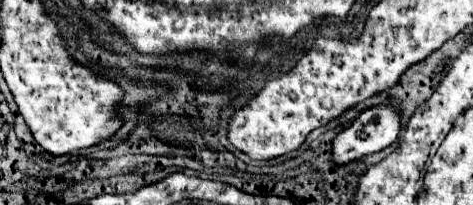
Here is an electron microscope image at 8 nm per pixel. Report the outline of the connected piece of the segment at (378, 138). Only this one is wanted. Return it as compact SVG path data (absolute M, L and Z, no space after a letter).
M373 107L373 109L367 109L363 111L349 127L345 127L341 133L337 133L337 137L333 139L331 143L331 161L341 167L341 165L347 165L351 161L359 161L371 153L377 153L381 149L385 149L387 145L391 145L397 135L399 135L399 119L401 115L397 113L395 107Z

